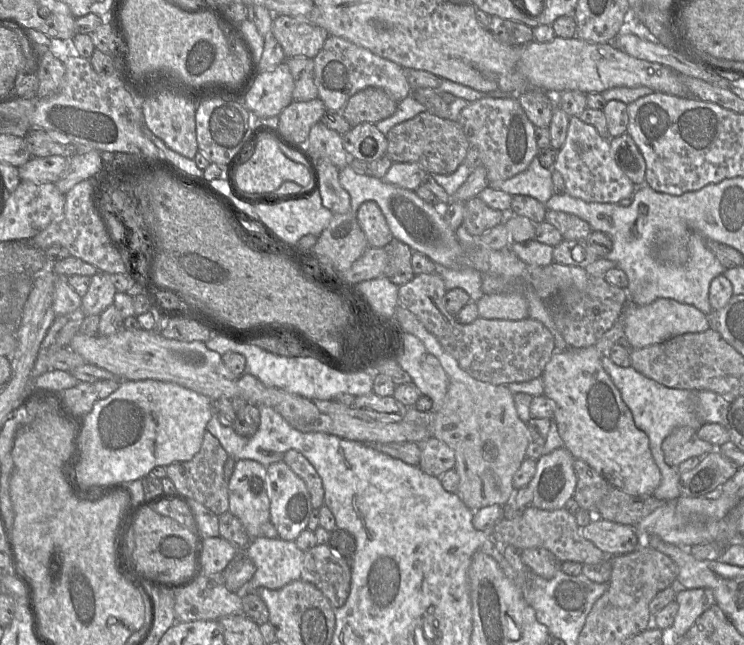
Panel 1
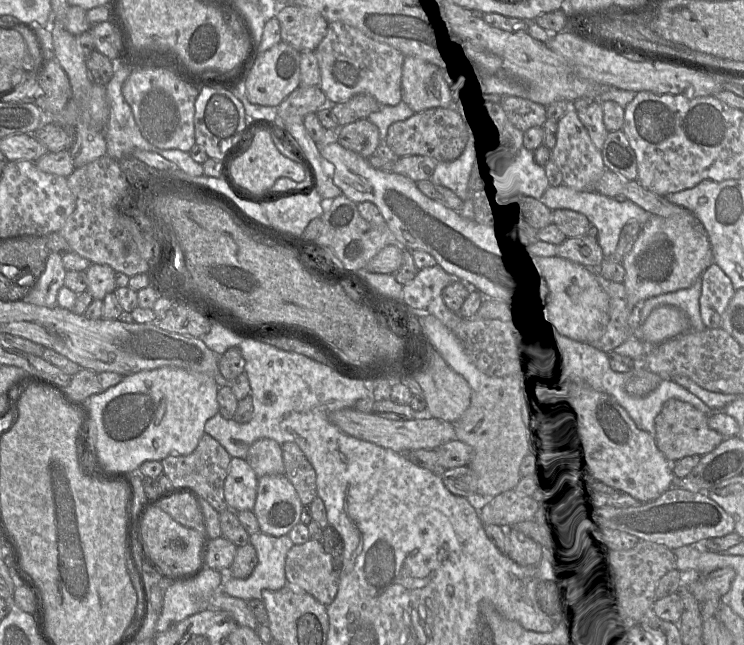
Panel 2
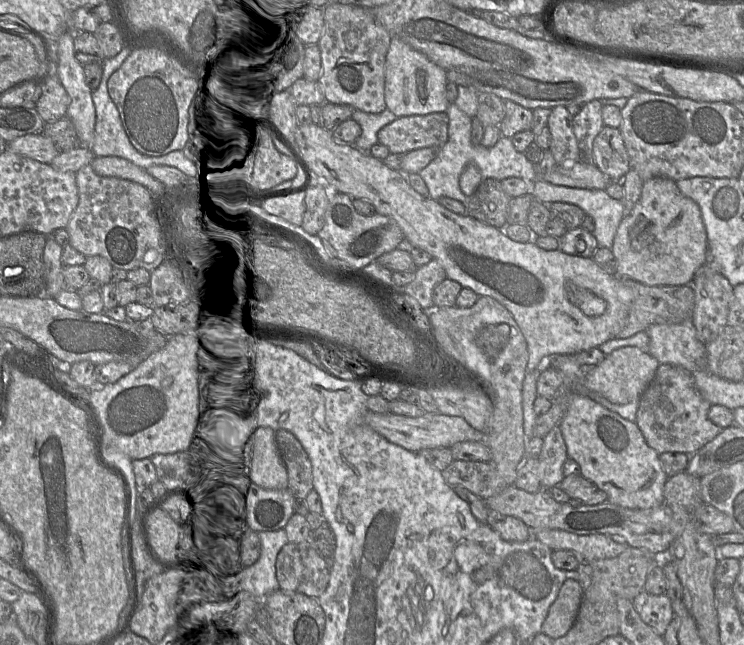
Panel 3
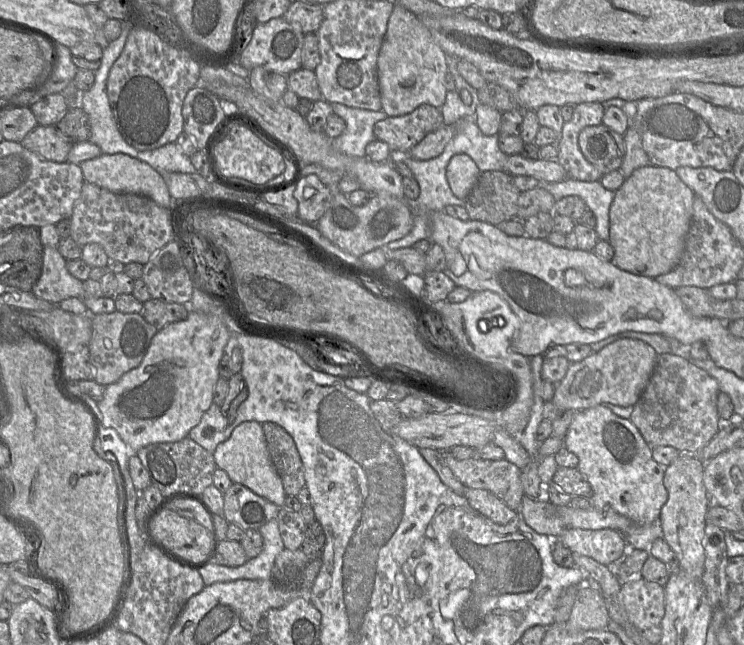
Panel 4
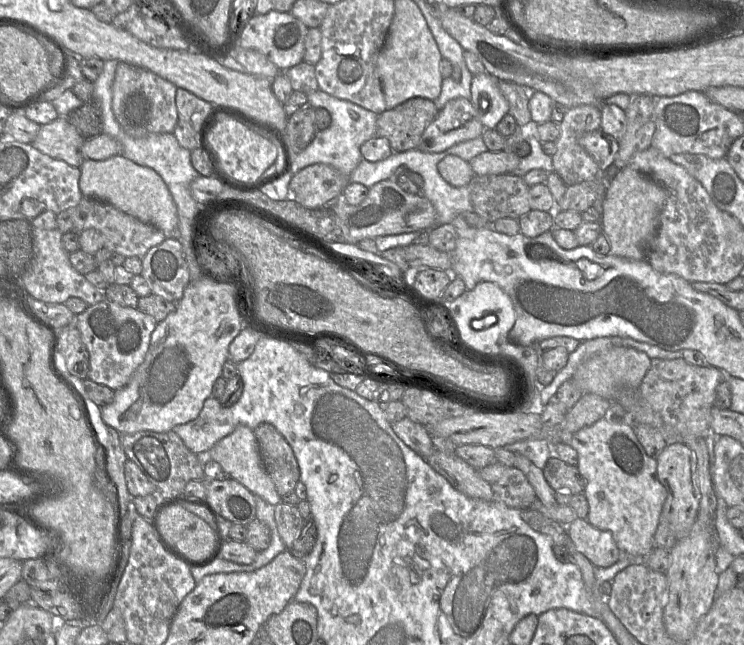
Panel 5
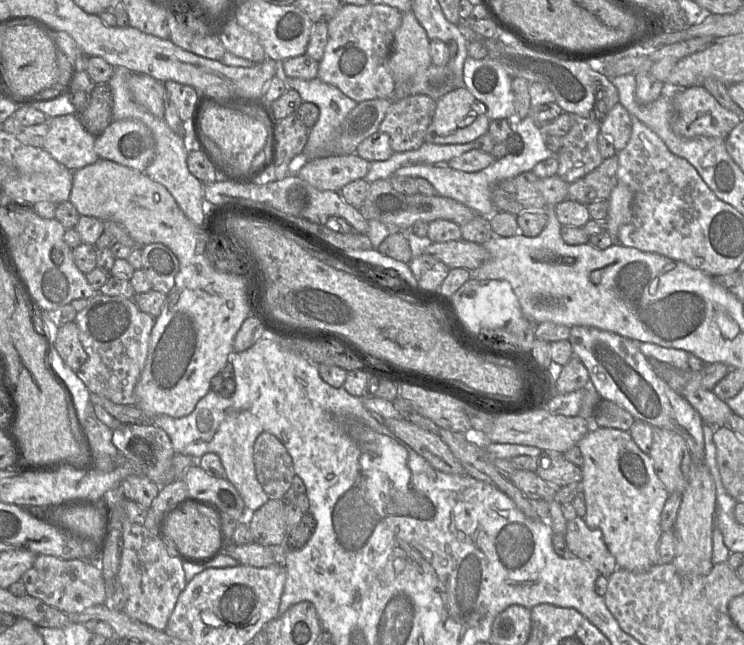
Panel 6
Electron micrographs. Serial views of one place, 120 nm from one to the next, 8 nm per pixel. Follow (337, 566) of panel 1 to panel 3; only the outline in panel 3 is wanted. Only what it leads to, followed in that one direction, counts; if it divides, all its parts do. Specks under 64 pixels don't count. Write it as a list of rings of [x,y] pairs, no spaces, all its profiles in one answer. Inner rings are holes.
[[[308,540],[285,544],[277,555],[275,568],[280,590],[313,598],[325,592],[330,579],[324,558]]]

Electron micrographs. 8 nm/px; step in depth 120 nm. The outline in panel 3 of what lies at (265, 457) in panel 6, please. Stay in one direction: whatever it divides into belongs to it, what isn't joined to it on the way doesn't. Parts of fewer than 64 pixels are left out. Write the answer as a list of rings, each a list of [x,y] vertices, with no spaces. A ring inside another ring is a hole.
[[[279,429],[275,431],[274,437],[277,451],[287,470],[287,489],[296,499],[304,500],[313,489],[309,457],[291,432]]]

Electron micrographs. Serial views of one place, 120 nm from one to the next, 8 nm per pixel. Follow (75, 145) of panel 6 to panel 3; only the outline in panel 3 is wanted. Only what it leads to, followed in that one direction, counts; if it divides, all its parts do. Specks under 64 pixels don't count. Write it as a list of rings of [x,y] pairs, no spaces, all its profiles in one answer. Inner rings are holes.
[[[43,133],[19,136],[7,142],[7,150],[44,164],[50,164],[59,153],[54,143]]]

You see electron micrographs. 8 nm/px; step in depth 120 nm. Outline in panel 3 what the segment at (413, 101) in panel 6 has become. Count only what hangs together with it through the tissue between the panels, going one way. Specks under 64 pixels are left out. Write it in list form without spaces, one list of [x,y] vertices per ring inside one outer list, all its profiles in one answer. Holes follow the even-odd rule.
[[[446,112],[399,117],[379,130],[378,143],[397,155],[427,147],[440,149],[448,140],[448,125]]]

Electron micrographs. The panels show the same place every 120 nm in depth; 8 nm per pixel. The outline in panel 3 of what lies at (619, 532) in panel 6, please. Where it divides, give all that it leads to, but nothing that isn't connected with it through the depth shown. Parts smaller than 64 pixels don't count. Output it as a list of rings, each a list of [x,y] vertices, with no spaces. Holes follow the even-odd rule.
[[[578,393],[568,395],[568,406],[560,426],[568,457],[581,468],[580,475],[607,494],[608,502],[629,509],[651,509],[665,503],[664,486],[668,479],[659,455],[651,448],[635,422],[622,418],[596,401]]]

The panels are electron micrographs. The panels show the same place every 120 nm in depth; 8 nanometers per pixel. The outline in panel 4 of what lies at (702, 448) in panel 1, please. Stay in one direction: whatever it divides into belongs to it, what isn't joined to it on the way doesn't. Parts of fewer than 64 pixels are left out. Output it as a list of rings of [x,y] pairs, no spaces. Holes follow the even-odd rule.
[[[660,354],[630,421],[650,447],[671,446],[681,454],[697,454],[719,431],[722,422],[716,409],[719,385],[715,378],[689,360]]]

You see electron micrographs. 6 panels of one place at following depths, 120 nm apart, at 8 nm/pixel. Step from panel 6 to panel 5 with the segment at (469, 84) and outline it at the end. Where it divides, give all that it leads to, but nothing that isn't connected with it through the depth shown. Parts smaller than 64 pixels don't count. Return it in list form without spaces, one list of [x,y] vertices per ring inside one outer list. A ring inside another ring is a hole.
[[[487,72],[473,75],[471,81],[470,100],[484,128],[494,129],[509,112],[508,101],[501,93],[498,81]]]

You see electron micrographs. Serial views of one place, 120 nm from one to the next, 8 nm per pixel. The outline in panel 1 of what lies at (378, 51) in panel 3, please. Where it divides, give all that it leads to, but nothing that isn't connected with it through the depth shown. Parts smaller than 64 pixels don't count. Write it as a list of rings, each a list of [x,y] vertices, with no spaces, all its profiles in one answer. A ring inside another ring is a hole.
[[[330,35],[313,60],[318,97],[327,110],[342,114],[349,98],[367,87],[381,88],[397,102],[401,102],[412,93],[412,87],[400,65],[344,38]]]

